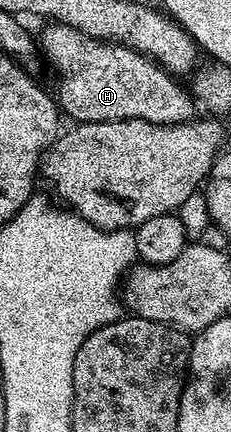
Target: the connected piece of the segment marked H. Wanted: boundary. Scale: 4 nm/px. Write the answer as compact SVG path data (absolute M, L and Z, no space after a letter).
M48 24L48 29L41 37L41 53L47 56L49 64L55 68L55 77L59 80L57 104L64 114L67 113L75 123L84 121L124 121L125 119L141 119L158 125L180 125L196 116L197 102L186 88L183 89L178 80L172 78L162 67L155 64L150 57L144 57L135 49L127 49L118 43L97 41L94 37L86 37L68 25Z

